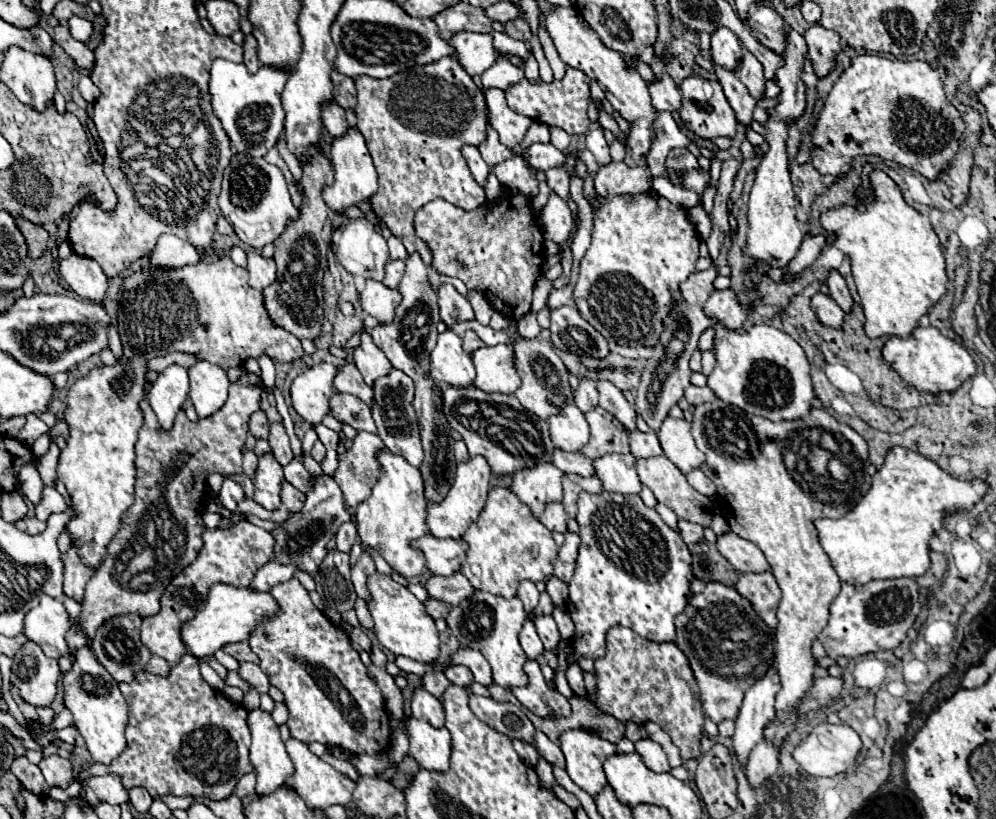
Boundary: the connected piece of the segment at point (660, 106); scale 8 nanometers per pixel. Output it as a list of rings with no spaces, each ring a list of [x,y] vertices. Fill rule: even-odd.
[[[656,52],[652,56],[650,68],[652,68],[654,78],[656,78],[654,82],[648,84],[648,90],[650,90],[650,96],[652,96],[652,106],[656,110],[666,110],[666,112],[678,110],[680,108],[680,90],[674,84],[674,80],[668,74],[662,58]]]

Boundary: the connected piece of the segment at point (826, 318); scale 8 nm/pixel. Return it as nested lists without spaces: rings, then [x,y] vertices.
[[[816,292],[816,294],[812,296],[812,310],[816,312],[818,320],[820,320],[824,326],[840,328],[842,318],[844,318],[844,310],[832,300],[832,296],[822,294],[822,292]]]

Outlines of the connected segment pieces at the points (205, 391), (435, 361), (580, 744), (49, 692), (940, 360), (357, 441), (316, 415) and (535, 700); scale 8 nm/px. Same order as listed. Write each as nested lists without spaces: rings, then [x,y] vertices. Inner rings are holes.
[[[196,360],[192,368],[188,368],[190,376],[190,400],[200,418],[210,416],[212,412],[220,410],[228,398],[230,380],[226,370],[208,360]]]
[[[450,330],[438,334],[436,348],[430,354],[430,370],[428,378],[438,380],[442,384],[452,386],[472,386],[474,380],[474,364],[470,356],[462,348],[460,336]]]
[[[566,730],[560,734],[558,746],[566,756],[566,772],[574,784],[592,796],[600,792],[604,784],[608,784],[602,762],[606,756],[616,752],[616,746],[612,742],[584,730]]]
[[[28,640],[12,658],[10,682],[16,684],[22,698],[34,706],[50,706],[58,692],[60,676],[58,660],[48,658],[32,640]]]
[[[918,326],[908,338],[888,338],[882,348],[882,360],[888,364],[902,382],[910,388],[916,388],[918,392],[938,394],[938,392],[954,392],[962,382],[966,382],[976,372],[976,362],[972,352],[968,352],[962,342],[950,340],[942,336],[932,326]]]
[[[358,432],[352,438],[352,446],[346,452],[338,454],[338,468],[334,480],[344,494],[344,502],[350,508],[356,508],[360,500],[368,498],[372,484],[380,478],[380,466],[376,464],[376,450],[382,448],[378,434]]]
[[[320,362],[292,380],[292,406],[306,422],[316,426],[328,414],[328,396],[334,392],[334,376],[336,366]]]
[[[526,660],[524,674],[528,676],[528,684],[520,688],[510,688],[510,692],[520,700],[520,704],[524,704],[530,712],[542,718],[548,716],[550,712],[564,716],[564,718],[572,714],[570,702],[558,690],[548,688],[536,660]]]

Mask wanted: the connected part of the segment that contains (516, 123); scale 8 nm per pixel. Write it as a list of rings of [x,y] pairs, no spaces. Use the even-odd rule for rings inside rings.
[[[488,88],[484,96],[486,96],[486,106],[488,106],[488,120],[492,128],[498,132],[500,142],[508,148],[518,146],[524,140],[524,134],[528,126],[532,124],[532,120],[512,112],[506,106],[506,98],[500,88]]]

